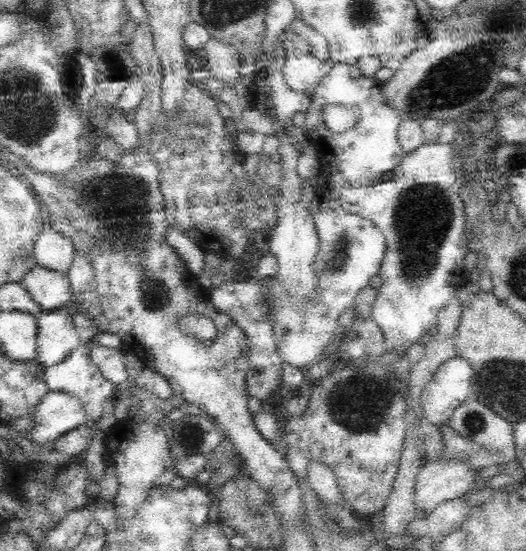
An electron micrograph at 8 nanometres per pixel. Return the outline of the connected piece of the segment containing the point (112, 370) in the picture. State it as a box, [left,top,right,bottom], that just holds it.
[90,344,128,386]

